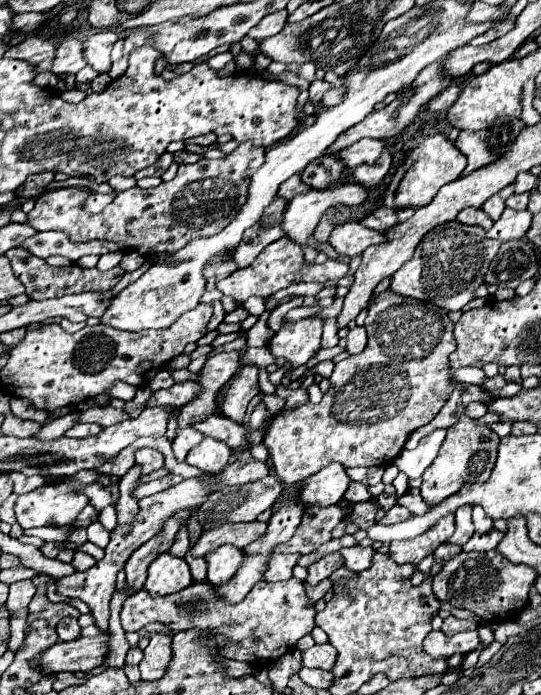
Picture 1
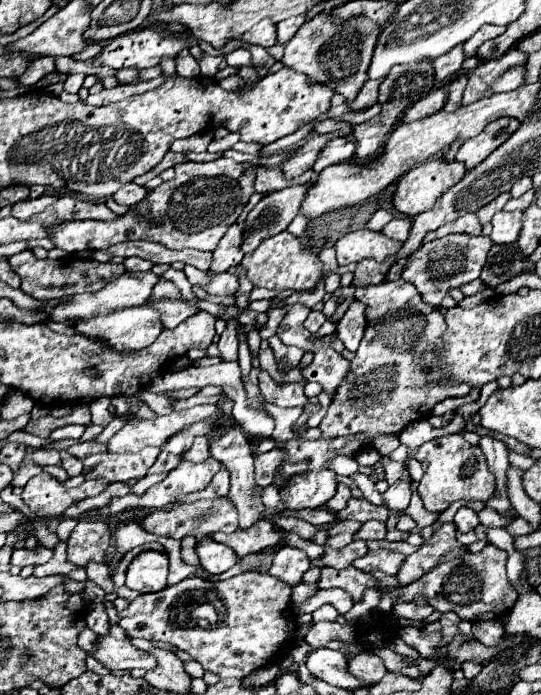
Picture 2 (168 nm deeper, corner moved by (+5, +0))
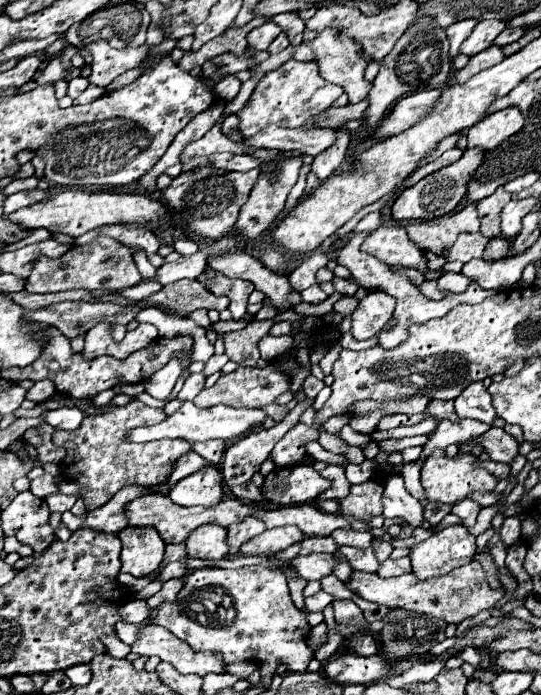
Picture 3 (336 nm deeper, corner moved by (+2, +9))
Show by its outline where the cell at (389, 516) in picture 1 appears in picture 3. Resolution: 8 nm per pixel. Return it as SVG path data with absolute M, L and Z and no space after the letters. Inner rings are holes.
M335 530L331 534L337 546L355 546L355 548L369 548L373 536L369 532L357 532L357 530Z

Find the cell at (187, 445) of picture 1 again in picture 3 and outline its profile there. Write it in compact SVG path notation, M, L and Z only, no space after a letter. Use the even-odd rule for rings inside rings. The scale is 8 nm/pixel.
M205 440L205 442L195 442L193 444L193 450L213 464L221 462L225 448L227 448L225 440Z

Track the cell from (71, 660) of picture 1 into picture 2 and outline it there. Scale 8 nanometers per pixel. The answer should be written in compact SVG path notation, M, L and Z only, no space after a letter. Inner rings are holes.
M118 625L110 627L110 633L100 635L96 641L96 649L90 651L94 659L98 659L108 669L152 669L156 661L152 657L146 657L140 649L130 645L128 635Z

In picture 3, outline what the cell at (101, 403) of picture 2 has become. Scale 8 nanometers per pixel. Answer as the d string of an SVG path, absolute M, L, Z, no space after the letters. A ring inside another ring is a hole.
M135 400L129 406L113 408L103 414L85 416L77 430L55 430L53 444L65 448L65 458L61 460L61 474L69 482L77 482L83 488L83 500L87 512L107 504L121 488L141 486L147 492L161 492L167 496L167 480L173 472L175 462L191 452L191 442L187 440L161 440L149 444L133 444L127 440L131 428L159 423L166 418L162 409L149 408Z

